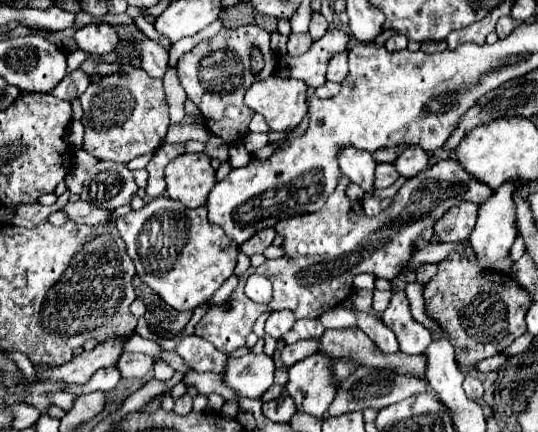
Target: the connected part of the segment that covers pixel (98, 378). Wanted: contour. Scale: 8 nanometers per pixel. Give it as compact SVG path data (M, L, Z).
M111 366L111 368L103 368L103 370L99 370L99 372L97 372L97 374L89 380L89 384L61 384L61 386L64 391L73 392L77 395L90 393L93 392L93 390L103 390L103 392L109 392L109 390L113 390L113 388L117 386L119 378L121 378L119 370L117 370L115 366Z

